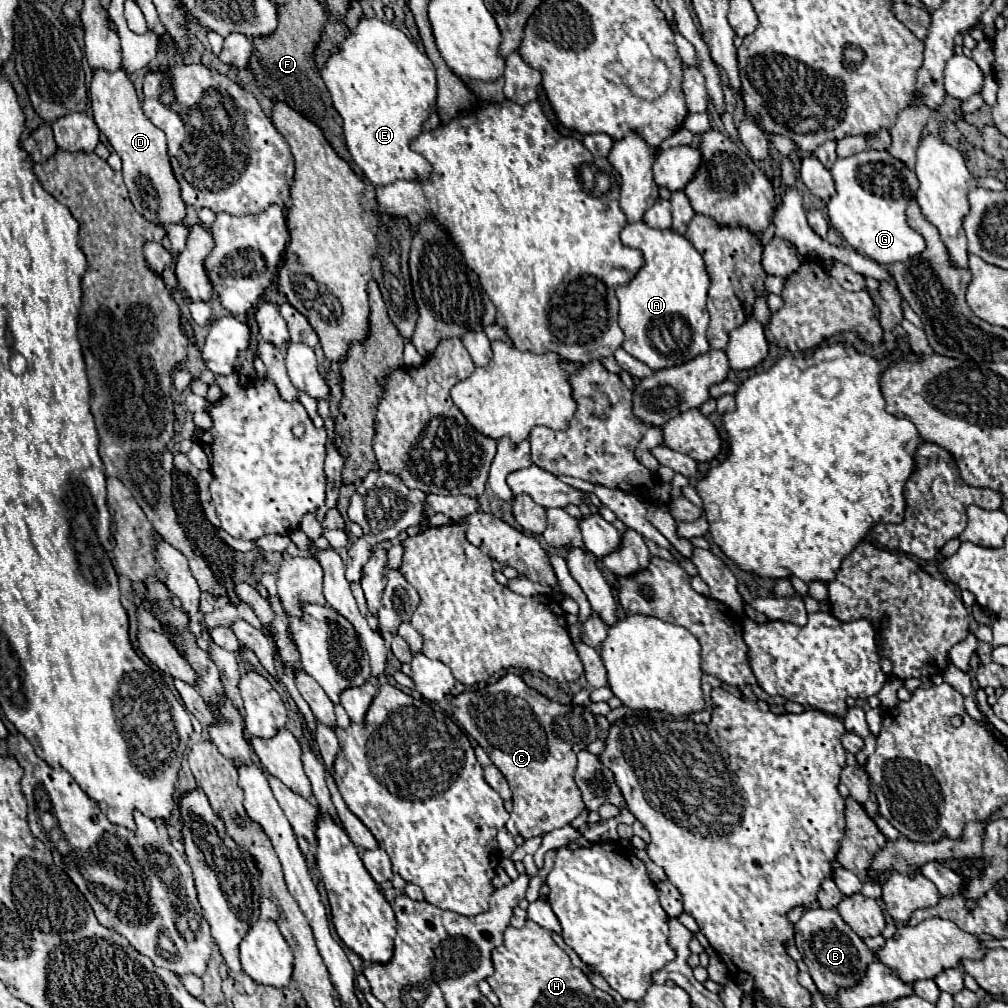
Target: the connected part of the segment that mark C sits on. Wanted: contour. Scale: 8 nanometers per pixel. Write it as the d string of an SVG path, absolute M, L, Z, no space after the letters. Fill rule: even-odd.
M506 674L496 684L486 686L484 692L472 690L472 692L462 692L454 696L452 714L458 720L460 728L484 748L484 752L490 756L494 766L508 780L514 808L510 812L506 828L514 836L520 834L524 838L532 838L532 836L548 834L556 828L570 824L584 810L580 790L576 788L576 782L574 782L576 754L598 738L596 718L586 706L576 706L576 704L566 706L554 700L548 700L534 688L526 686L526 682L520 676Z

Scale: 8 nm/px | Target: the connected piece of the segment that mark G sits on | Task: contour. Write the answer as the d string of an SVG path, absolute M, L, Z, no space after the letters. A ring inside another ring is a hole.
M868 150L848 158L838 158L830 172L838 190L838 194L828 202L830 222L846 244L882 266L892 266L894 262L904 262L924 252L924 238L910 228L906 218L908 200L918 192L914 170L886 150ZM902 188L906 188L906 196Z

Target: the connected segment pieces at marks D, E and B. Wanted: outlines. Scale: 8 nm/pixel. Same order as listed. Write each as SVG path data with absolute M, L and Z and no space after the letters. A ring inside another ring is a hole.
M122 68L116 72L96 70L90 86L90 104L100 132L122 158L122 174L134 208L156 226L180 224L186 216L186 204L180 196L180 184L168 160L166 136L144 116L128 74Z
M362 18L320 74L344 120L348 152L372 186L386 186L396 180L428 180L432 166L410 150L410 142L422 132L422 124L434 110L436 68L404 32L390 22Z
M806 910L796 922L796 946L804 956L808 972L818 986L818 990L830 998L836 996L840 988L850 988L864 978L868 964L874 960L874 954L868 950L864 940L844 924L838 910Z

